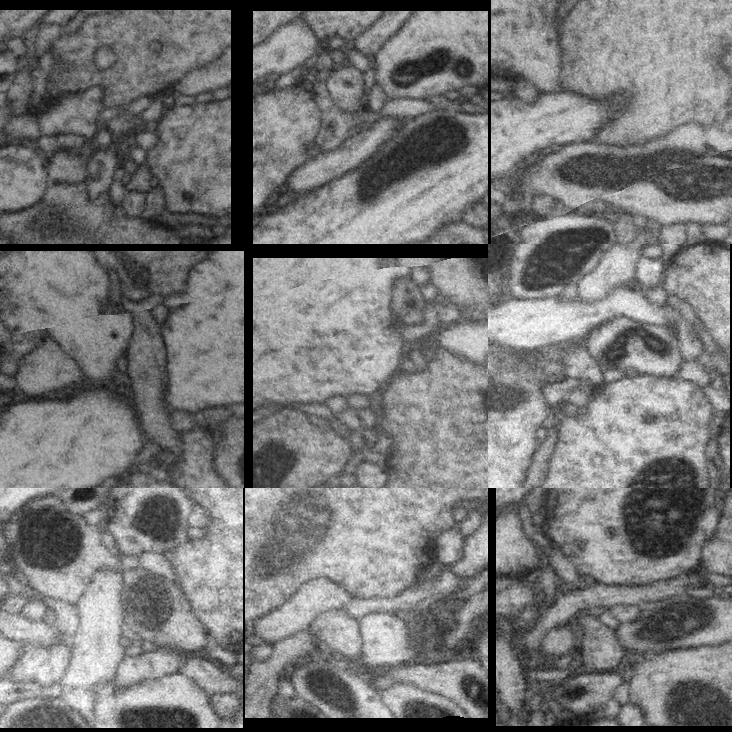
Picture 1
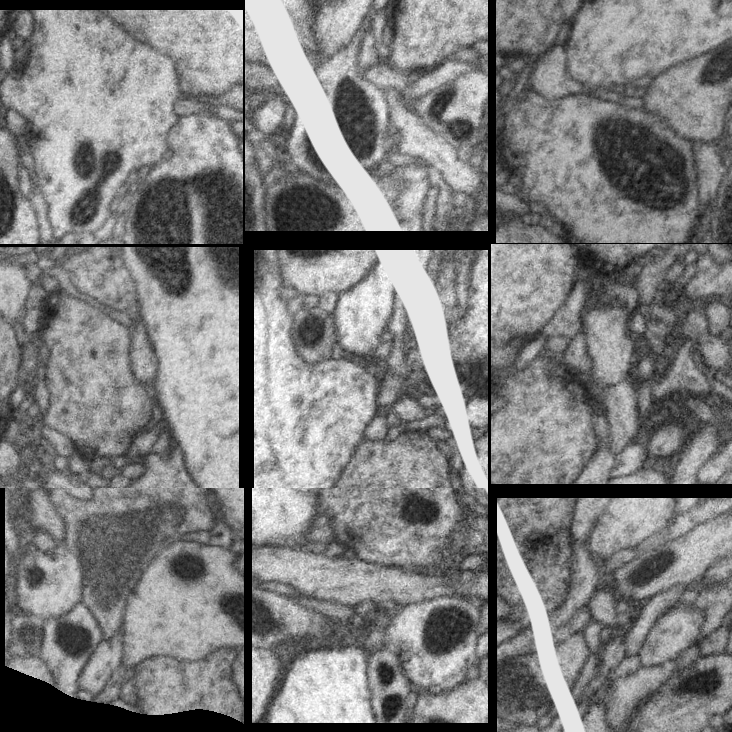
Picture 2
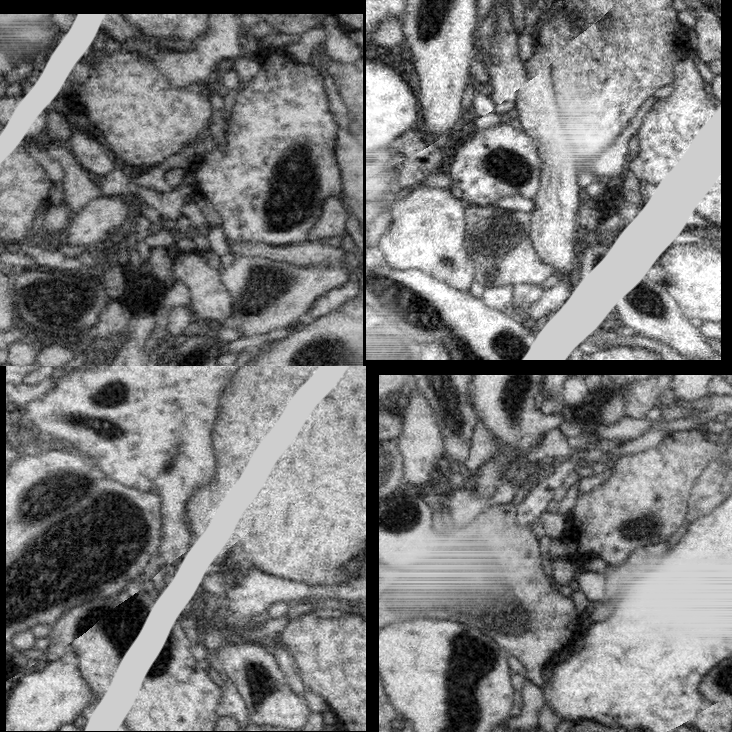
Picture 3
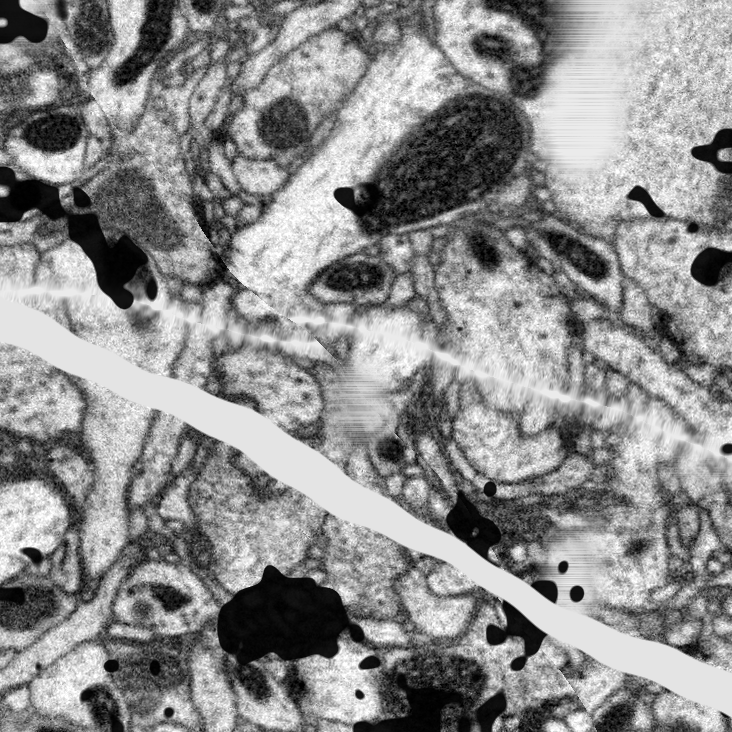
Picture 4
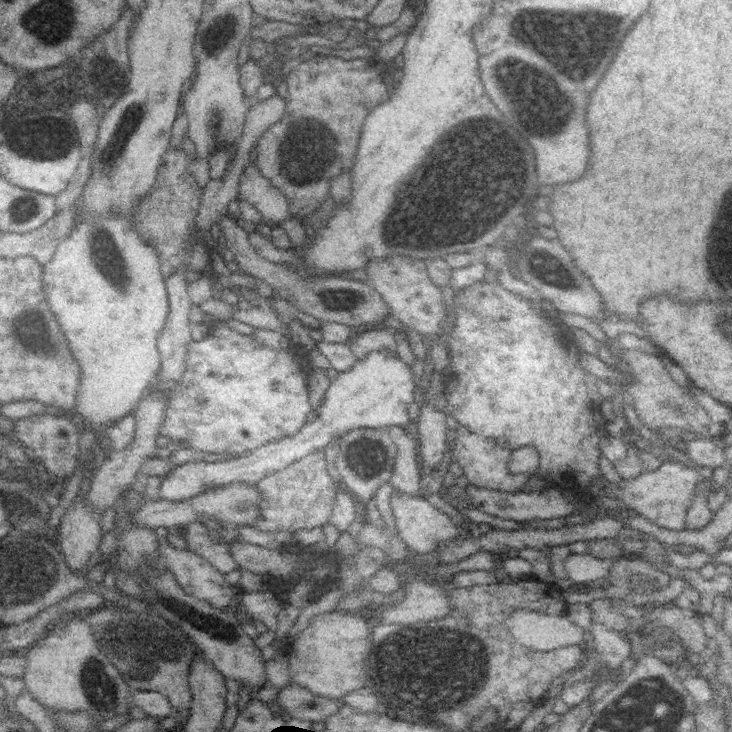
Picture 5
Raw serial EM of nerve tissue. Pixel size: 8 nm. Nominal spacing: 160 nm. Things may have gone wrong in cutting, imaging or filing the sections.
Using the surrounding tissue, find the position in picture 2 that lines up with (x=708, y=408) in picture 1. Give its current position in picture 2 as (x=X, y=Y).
(x=557, y=72)

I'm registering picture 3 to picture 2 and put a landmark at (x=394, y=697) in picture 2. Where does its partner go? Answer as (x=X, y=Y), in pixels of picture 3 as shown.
(x=403, y=152)

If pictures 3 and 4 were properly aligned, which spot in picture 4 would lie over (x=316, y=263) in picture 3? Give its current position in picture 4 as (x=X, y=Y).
(x=671, y=594)

